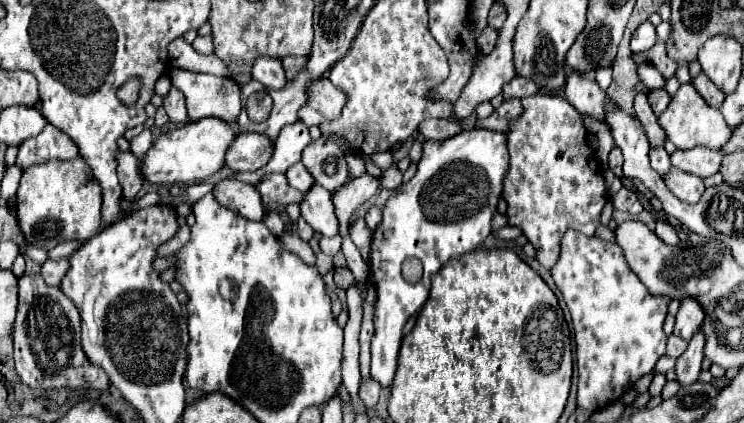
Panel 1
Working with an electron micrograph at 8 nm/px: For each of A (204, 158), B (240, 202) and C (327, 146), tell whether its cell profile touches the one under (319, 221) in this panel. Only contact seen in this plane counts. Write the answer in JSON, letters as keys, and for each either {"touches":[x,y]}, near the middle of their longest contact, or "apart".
{"A":"apart","B":"apart","C":{"touches":[324,188]}}

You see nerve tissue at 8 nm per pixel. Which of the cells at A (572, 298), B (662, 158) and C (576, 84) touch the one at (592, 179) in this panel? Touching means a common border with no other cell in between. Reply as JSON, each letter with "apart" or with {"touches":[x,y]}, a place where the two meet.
{"A":{"touches":[561,241]},"B":"apart","C":{"touches":[571,104]}}

